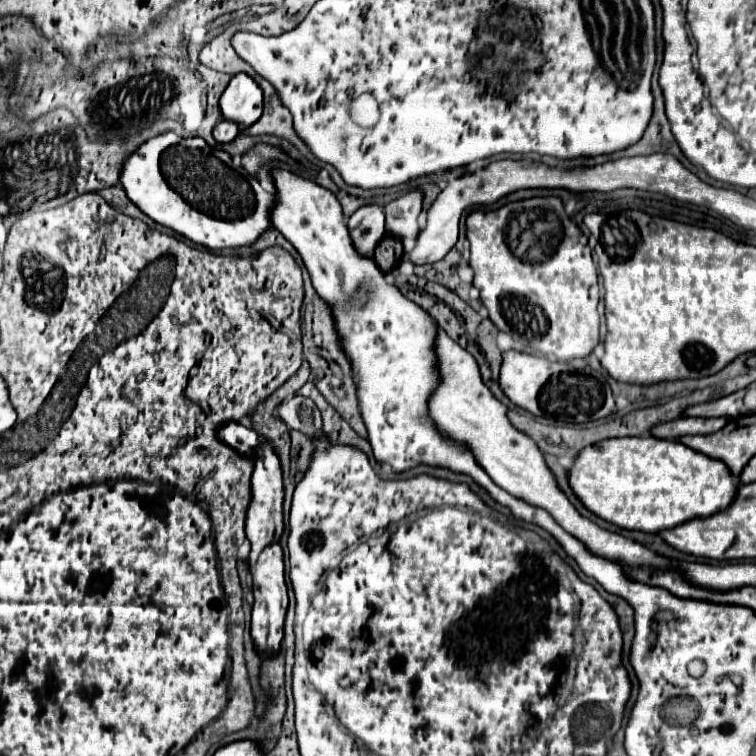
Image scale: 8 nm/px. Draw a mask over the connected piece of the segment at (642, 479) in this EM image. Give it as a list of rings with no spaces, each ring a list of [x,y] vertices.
[[[634,436],[586,446],[570,468],[570,486],[584,506],[606,522],[626,530],[662,532],[732,506],[738,478],[722,460],[696,452],[678,440]]]

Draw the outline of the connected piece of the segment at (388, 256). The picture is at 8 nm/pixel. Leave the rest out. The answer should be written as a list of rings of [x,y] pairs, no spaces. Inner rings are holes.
[[[384,236],[382,242],[378,244],[378,248],[374,250],[374,262],[378,264],[378,268],[388,274],[392,272],[394,268],[398,268],[400,260],[402,260],[402,242],[398,238],[392,238],[392,236]]]

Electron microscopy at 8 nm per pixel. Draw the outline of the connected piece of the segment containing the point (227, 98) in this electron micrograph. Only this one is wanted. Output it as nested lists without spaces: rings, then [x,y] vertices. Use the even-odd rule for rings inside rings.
[[[246,74],[232,76],[220,96],[220,112],[226,120],[250,128],[262,116],[262,90]]]

